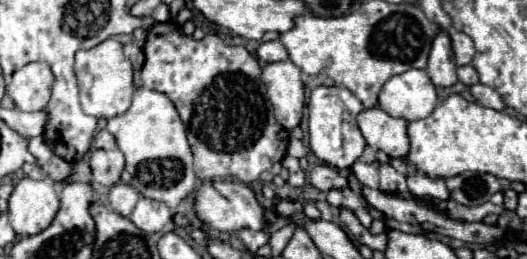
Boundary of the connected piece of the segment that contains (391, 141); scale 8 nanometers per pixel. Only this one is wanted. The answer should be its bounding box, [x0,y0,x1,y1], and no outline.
[357,107,409,159]

